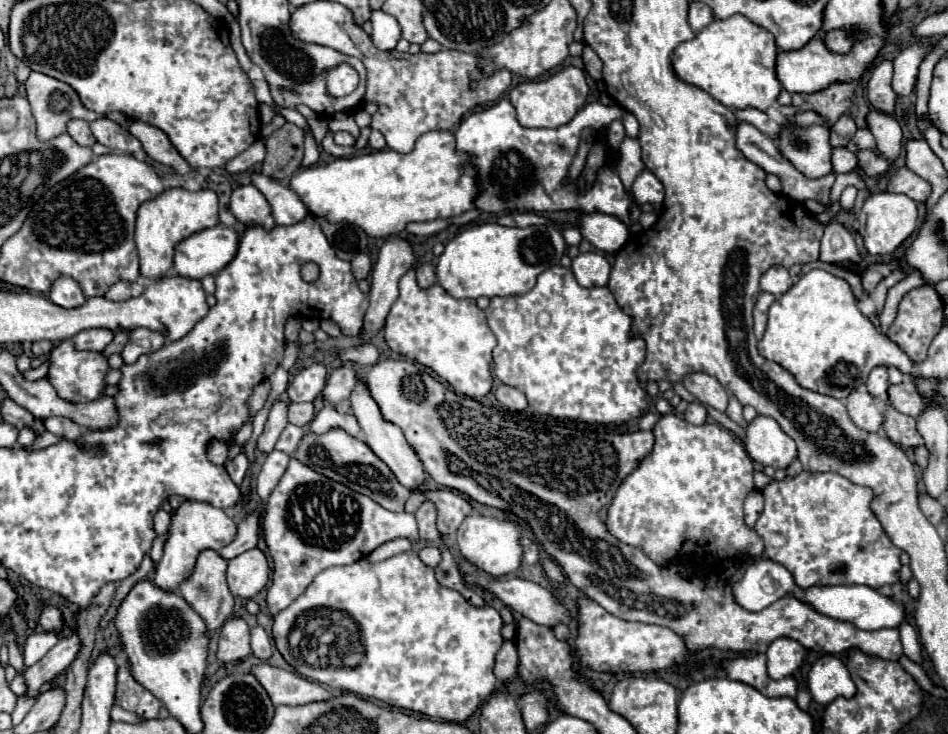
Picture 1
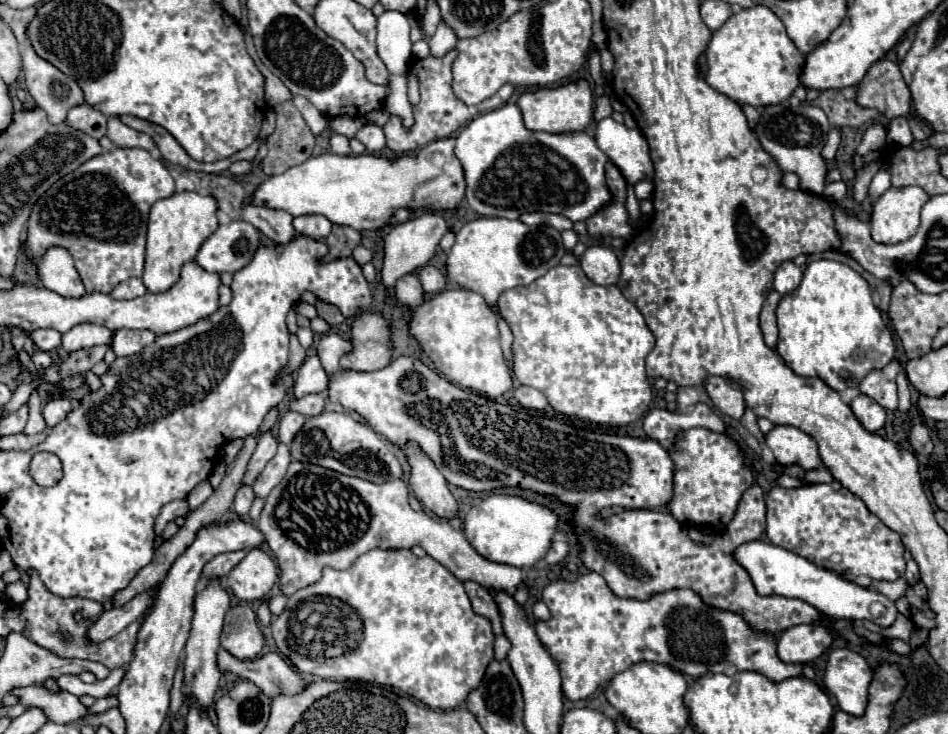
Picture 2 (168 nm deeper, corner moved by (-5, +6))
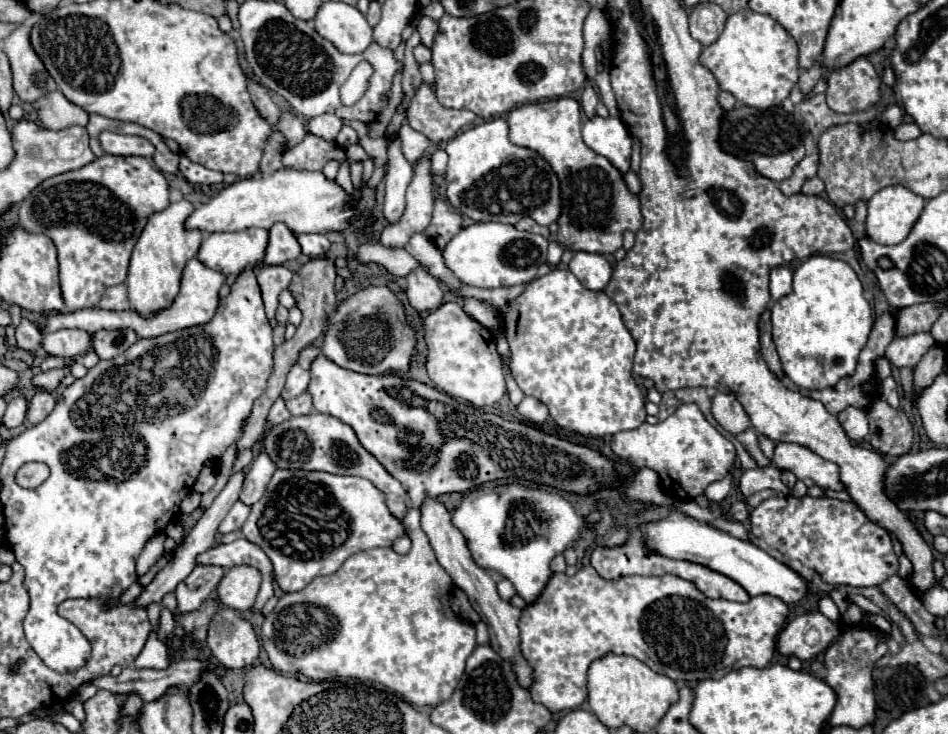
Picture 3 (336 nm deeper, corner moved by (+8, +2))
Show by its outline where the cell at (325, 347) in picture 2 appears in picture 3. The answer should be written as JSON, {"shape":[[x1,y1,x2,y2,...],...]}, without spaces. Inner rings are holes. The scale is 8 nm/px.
{"shape":[[308,346,308,348,304,348,304,350,300,352,300,356,298,356,298,364,300,364,304,370,308,370,310,364,312,364,312,360,314,360,318,354,320,354,320,348,316,348,316,346]]}

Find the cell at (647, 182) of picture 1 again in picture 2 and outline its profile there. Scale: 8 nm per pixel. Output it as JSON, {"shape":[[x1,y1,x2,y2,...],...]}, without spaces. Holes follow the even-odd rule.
{"shape":[[605,118,597,124,595,130,597,146,609,156,609,160,621,170,623,178,629,184,655,178,655,168,649,156,647,140,641,130,629,130,625,124]]}

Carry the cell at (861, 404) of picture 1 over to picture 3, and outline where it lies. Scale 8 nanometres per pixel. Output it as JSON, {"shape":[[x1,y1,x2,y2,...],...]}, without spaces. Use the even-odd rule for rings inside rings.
{"shape":[[858,408,842,410,838,414,838,422,842,424,842,428,850,440,862,440,868,436,868,418]]}

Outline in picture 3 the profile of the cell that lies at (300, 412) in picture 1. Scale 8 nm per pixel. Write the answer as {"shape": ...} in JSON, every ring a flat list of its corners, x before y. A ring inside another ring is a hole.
{"shape":[[302,392,300,396,286,400,286,406,292,412,292,416,304,416,304,414,310,414,314,410,312,398,310,398,308,392]]}

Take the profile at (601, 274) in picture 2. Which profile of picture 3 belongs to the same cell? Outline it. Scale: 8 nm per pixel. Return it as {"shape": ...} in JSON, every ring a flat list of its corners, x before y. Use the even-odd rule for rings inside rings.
{"shape":[[576,252,570,270,588,290,604,290,612,278,612,266,602,254]]}

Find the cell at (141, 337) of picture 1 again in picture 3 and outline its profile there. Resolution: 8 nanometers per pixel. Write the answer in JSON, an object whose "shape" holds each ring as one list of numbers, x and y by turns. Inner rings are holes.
{"shape":[[126,328,126,330,98,330,92,334,94,352,100,358,116,358,116,356,124,354,136,340,138,340,138,336,130,328]]}

